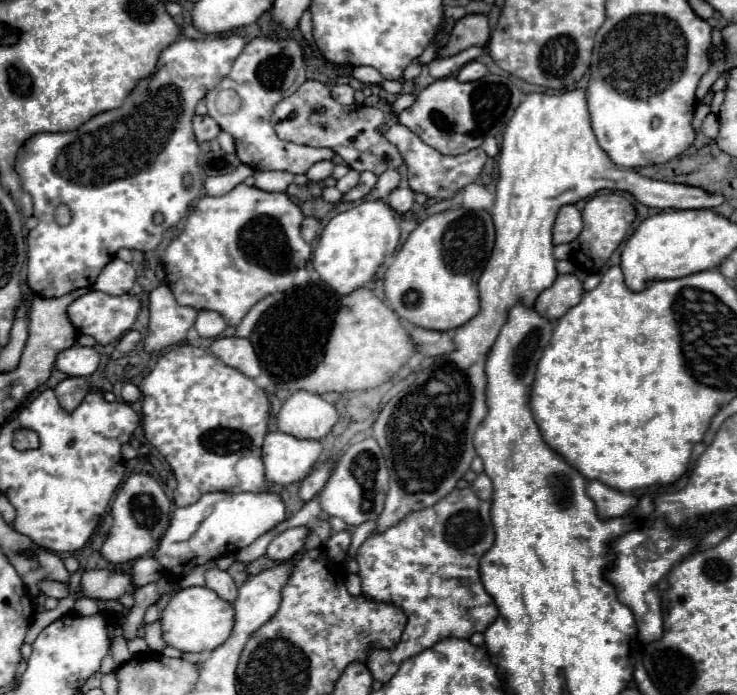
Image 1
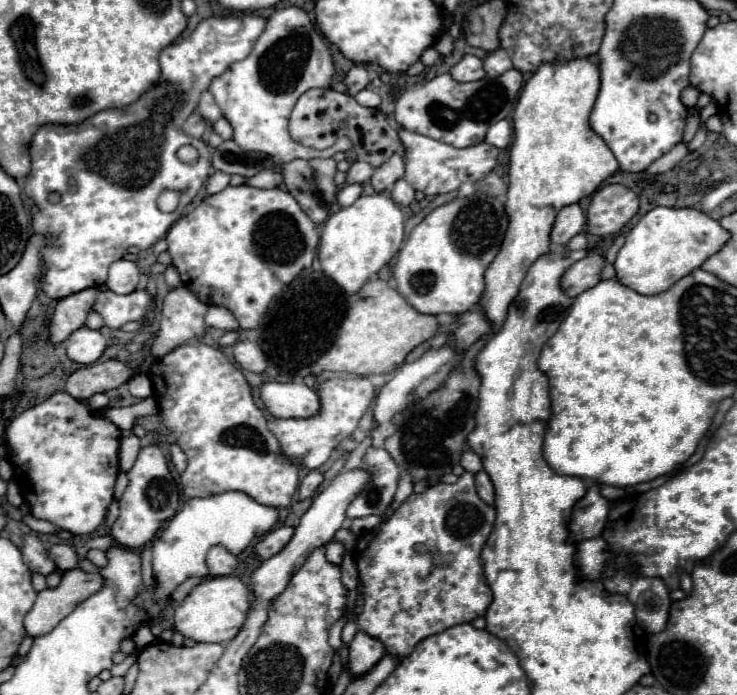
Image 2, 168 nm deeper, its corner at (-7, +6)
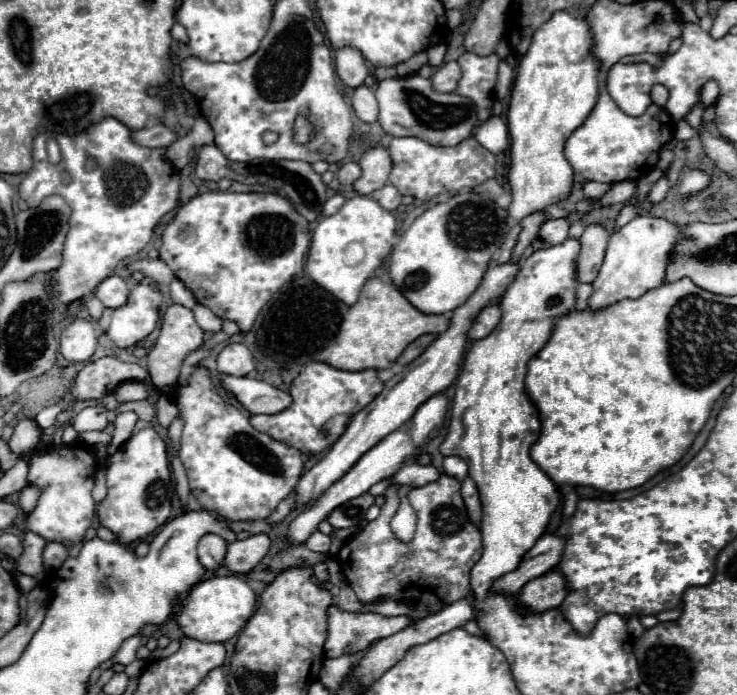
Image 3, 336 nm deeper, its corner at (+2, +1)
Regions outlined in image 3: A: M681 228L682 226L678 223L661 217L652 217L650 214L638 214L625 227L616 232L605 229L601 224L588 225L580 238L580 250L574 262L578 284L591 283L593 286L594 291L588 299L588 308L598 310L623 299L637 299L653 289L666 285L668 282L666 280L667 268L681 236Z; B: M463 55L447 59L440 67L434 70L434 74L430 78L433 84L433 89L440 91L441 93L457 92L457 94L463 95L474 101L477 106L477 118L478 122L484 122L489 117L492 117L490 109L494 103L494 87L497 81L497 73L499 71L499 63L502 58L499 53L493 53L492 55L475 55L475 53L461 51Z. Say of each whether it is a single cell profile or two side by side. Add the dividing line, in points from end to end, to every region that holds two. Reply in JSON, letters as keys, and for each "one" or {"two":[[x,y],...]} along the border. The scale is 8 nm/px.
{"A":{"two":[[611,231],[604,252],[604,258],[592,284]]},"B":{"two":[[455,58],[461,72],[456,84],[456,91]]}}

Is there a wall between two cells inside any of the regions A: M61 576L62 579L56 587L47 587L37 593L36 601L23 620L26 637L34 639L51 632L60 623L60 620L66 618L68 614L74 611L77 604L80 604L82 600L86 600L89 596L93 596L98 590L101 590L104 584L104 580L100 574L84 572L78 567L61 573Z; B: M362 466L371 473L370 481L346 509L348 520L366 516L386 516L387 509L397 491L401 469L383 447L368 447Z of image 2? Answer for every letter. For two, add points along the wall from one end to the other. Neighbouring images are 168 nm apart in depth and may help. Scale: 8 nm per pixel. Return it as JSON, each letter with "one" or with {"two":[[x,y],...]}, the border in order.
{"A":"one","B":"one"}

